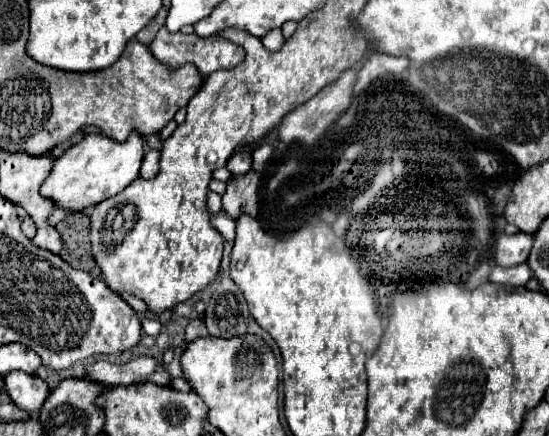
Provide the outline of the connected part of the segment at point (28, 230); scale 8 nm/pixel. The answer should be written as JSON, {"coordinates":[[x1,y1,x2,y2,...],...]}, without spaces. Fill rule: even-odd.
{"coordinates":[[18,206,18,216,20,216,20,220,22,220,22,232,28,236,28,238,34,238,34,232,36,232,36,226,34,226,34,222,32,222,32,218]]}

